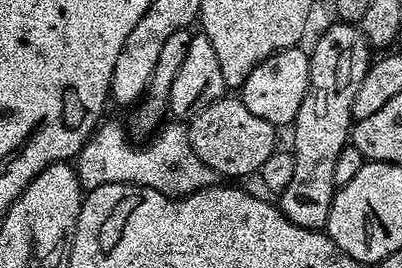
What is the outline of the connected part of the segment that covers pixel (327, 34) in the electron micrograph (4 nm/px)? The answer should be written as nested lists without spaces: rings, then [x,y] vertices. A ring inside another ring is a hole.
[[[335,21],[332,22],[332,24],[332,27],[324,29],[323,36],[315,43],[315,48],[310,48],[309,51],[311,56],[311,64],[309,65],[309,89],[305,93],[305,101],[301,101],[301,109],[297,109],[297,117],[293,124],[293,130],[295,130],[293,181],[289,181],[289,185],[285,185],[285,189],[277,196],[279,212],[283,214],[290,223],[293,225],[301,225],[301,229],[313,229],[314,231],[323,231],[329,221],[329,209],[333,205],[333,197],[337,190],[335,182],[333,181],[333,168],[335,168],[337,156],[341,154],[341,149],[348,146],[351,138],[351,128],[353,126],[353,120],[351,118],[351,114],[353,113],[353,97],[357,97],[357,88],[360,87],[361,81],[365,81],[365,73],[371,68],[373,62],[373,48],[371,44],[367,42],[366,37],[363,36],[362,31],[359,30],[356,24],[344,23],[342,21]]]

